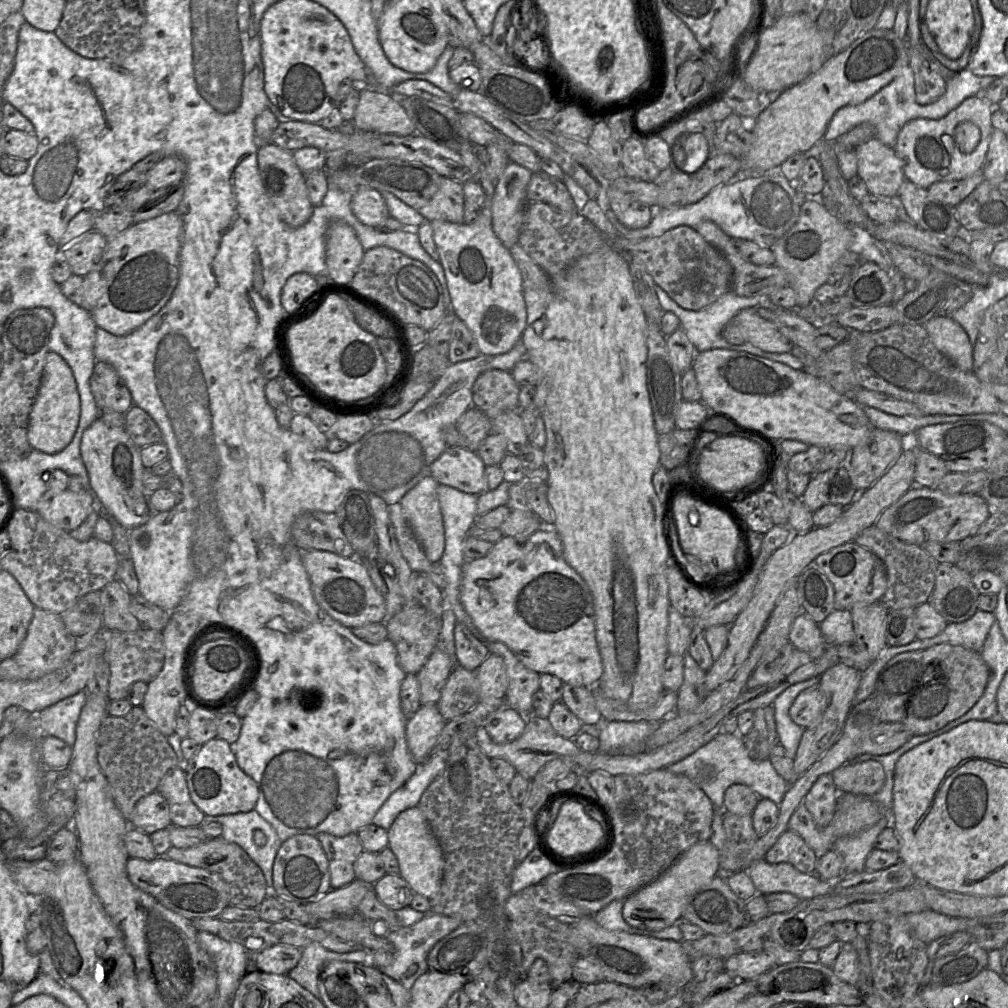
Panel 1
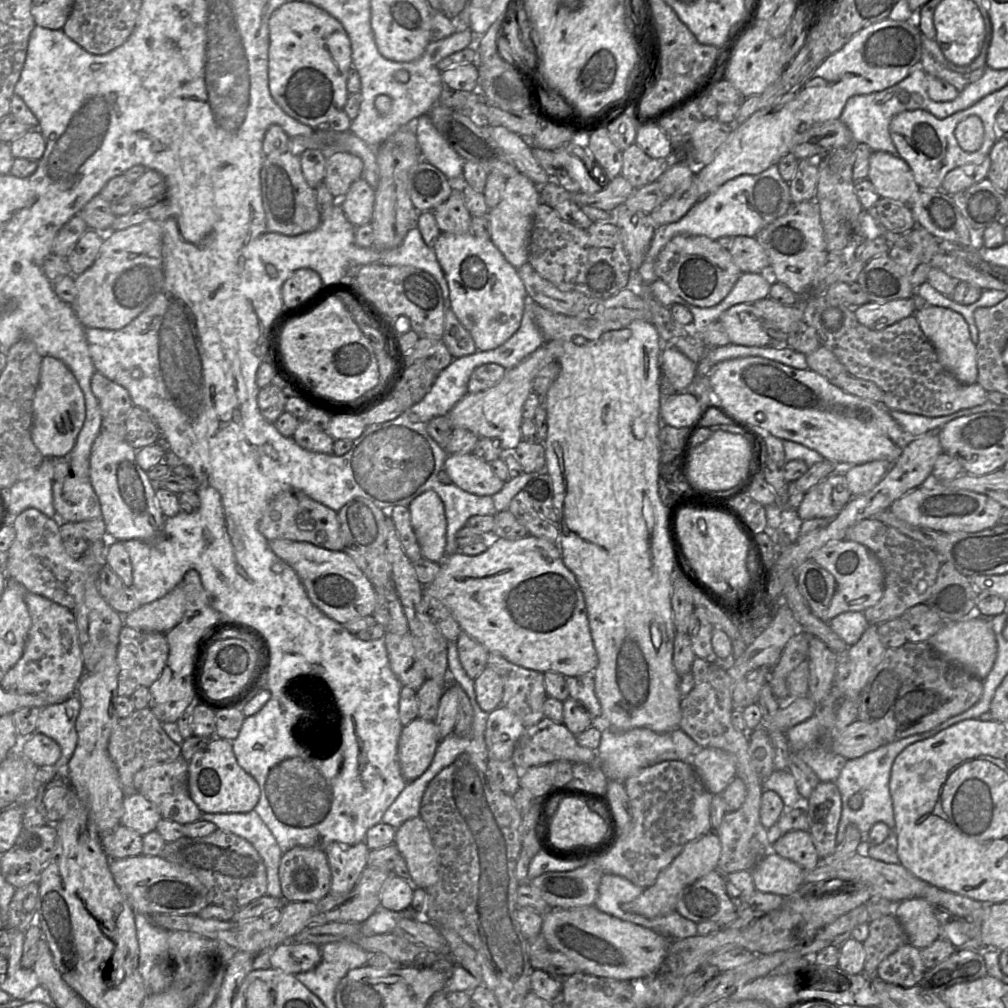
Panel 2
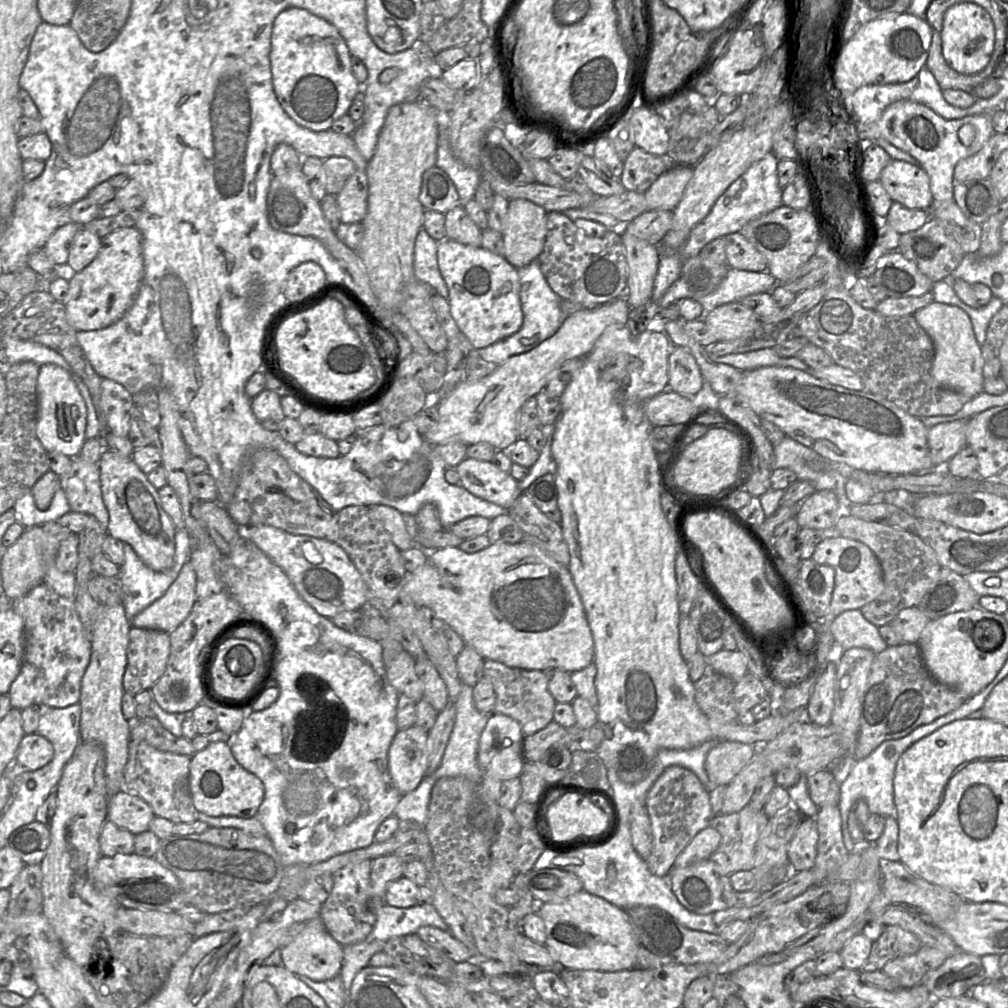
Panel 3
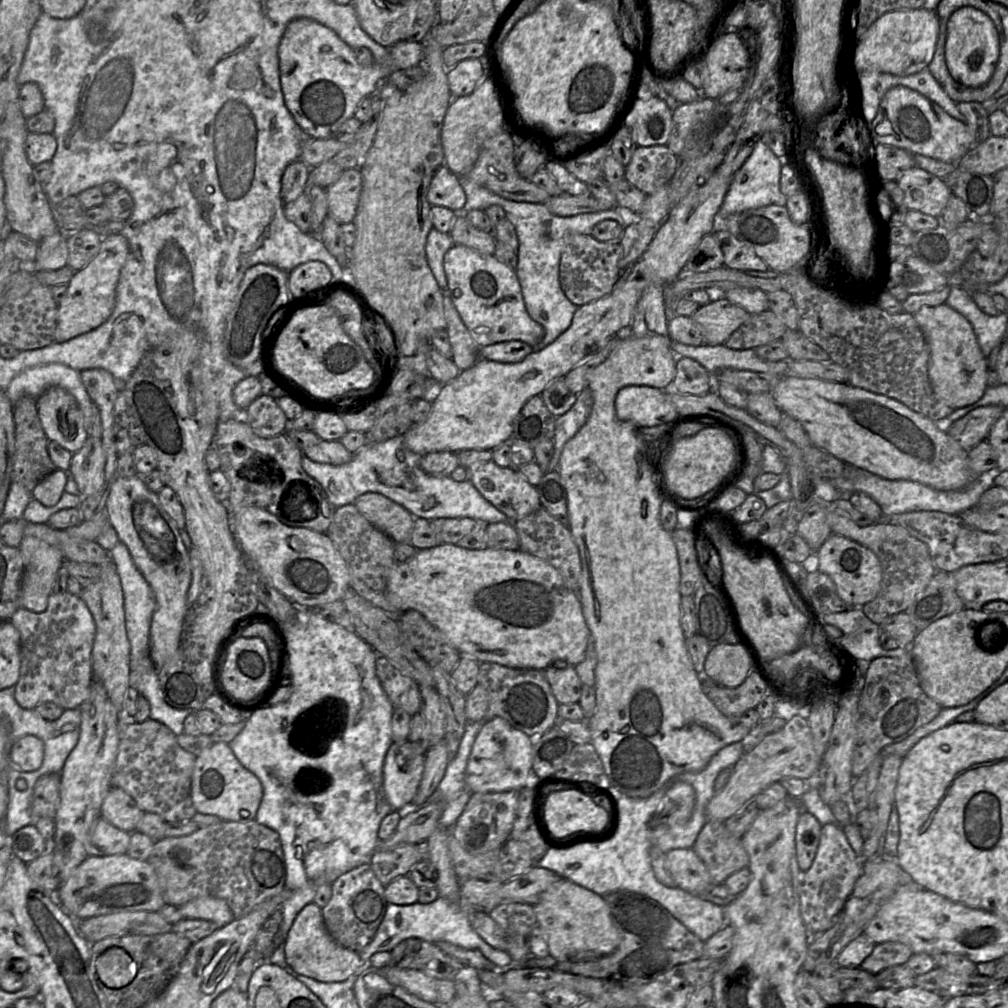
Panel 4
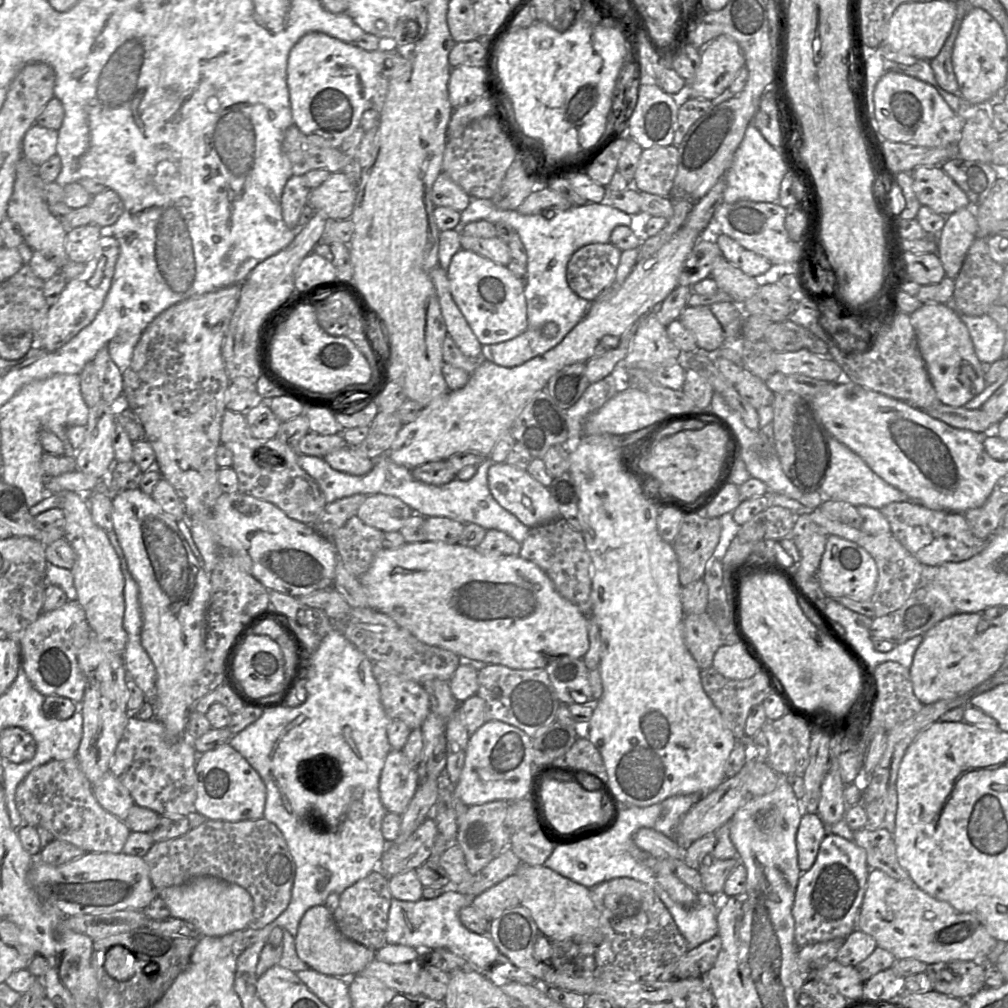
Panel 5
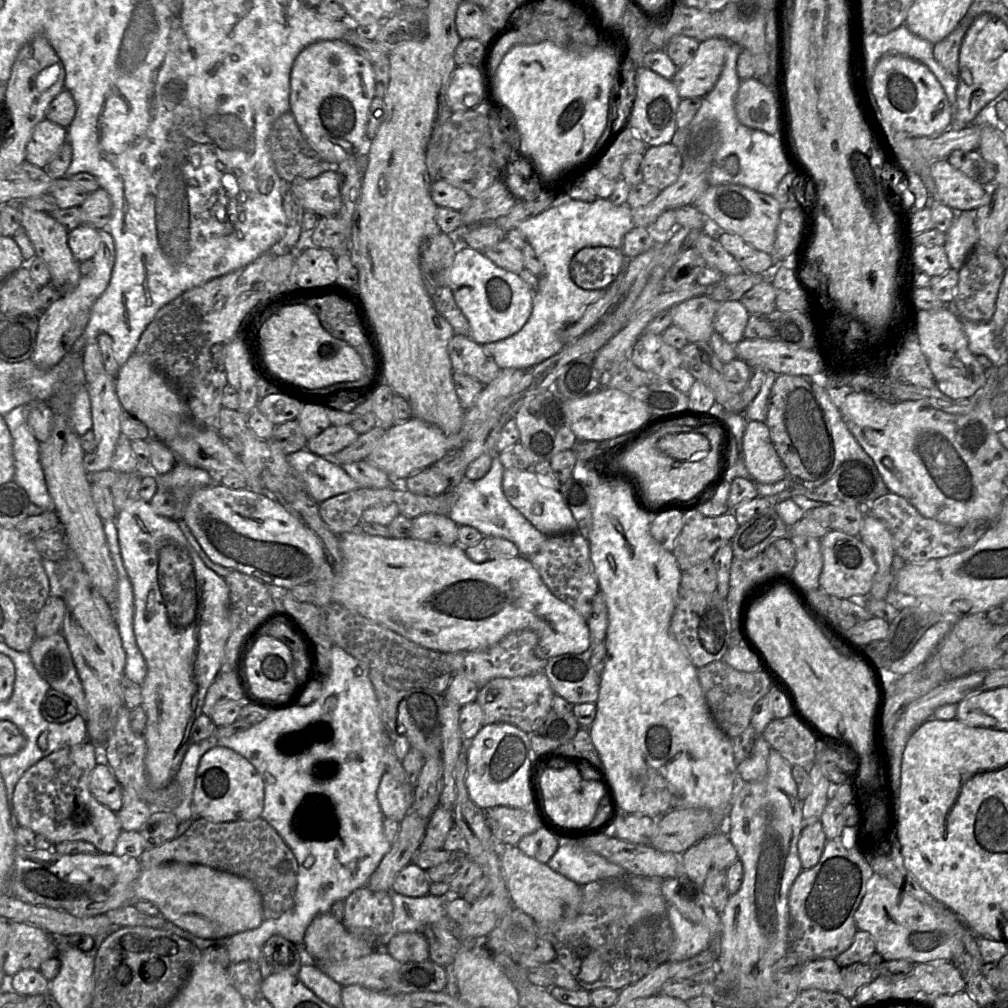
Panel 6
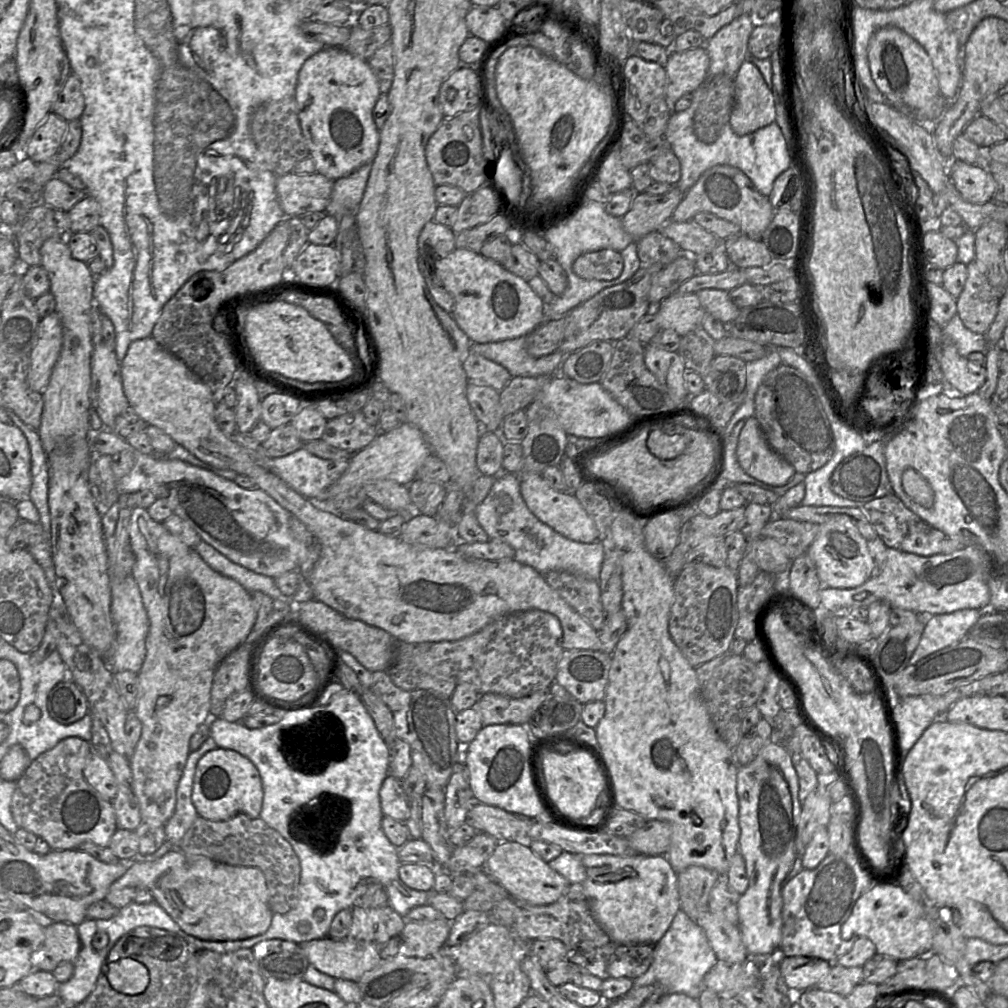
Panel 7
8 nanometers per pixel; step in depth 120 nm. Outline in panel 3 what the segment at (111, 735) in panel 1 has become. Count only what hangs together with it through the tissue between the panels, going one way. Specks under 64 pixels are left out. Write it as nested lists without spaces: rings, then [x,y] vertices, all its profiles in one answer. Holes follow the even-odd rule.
[[[152,714],[145,718],[135,718],[131,721],[130,740],[145,741],[160,751],[189,757],[192,757],[196,752],[191,740],[183,736],[176,737]]]

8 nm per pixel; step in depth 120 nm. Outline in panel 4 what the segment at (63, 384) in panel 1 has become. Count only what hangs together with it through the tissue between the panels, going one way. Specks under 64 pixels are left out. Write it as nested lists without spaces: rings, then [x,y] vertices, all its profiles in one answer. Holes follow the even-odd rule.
[[[52,386],[36,400],[39,420],[47,439],[57,442],[71,453],[80,450],[88,437],[88,430],[84,425],[82,412],[74,396],[61,387]]]

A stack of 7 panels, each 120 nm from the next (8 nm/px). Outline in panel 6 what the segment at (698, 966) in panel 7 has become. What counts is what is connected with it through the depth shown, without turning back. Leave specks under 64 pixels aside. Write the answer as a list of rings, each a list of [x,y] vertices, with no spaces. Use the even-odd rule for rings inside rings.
[[[668,904],[667,918],[674,933],[673,951],[669,960],[683,961],[704,951],[712,941],[712,935],[704,926],[688,920],[672,904]]]

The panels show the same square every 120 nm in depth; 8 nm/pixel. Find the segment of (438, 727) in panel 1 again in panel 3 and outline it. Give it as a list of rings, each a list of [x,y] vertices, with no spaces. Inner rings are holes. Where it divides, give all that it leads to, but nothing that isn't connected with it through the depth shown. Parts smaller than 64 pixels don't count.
[[[417,725],[399,730],[388,750],[388,768],[402,795],[419,786],[426,776],[428,761],[429,732]]]

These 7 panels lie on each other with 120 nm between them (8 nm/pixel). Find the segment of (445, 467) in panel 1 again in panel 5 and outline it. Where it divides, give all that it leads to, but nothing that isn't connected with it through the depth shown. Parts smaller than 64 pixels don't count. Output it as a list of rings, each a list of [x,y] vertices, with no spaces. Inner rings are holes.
[[[505,462],[493,463],[488,470],[488,487],[498,504],[529,528],[562,518],[548,487],[535,480],[526,470]]]

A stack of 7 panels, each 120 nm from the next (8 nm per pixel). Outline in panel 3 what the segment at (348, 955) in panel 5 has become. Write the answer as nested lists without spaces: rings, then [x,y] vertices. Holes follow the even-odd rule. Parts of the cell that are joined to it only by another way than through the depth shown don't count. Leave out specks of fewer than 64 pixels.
[[[320,917],[305,922],[303,930],[288,945],[280,950],[282,966],[293,974],[300,974],[312,981],[330,980],[338,975],[342,967],[343,946],[327,932]]]

